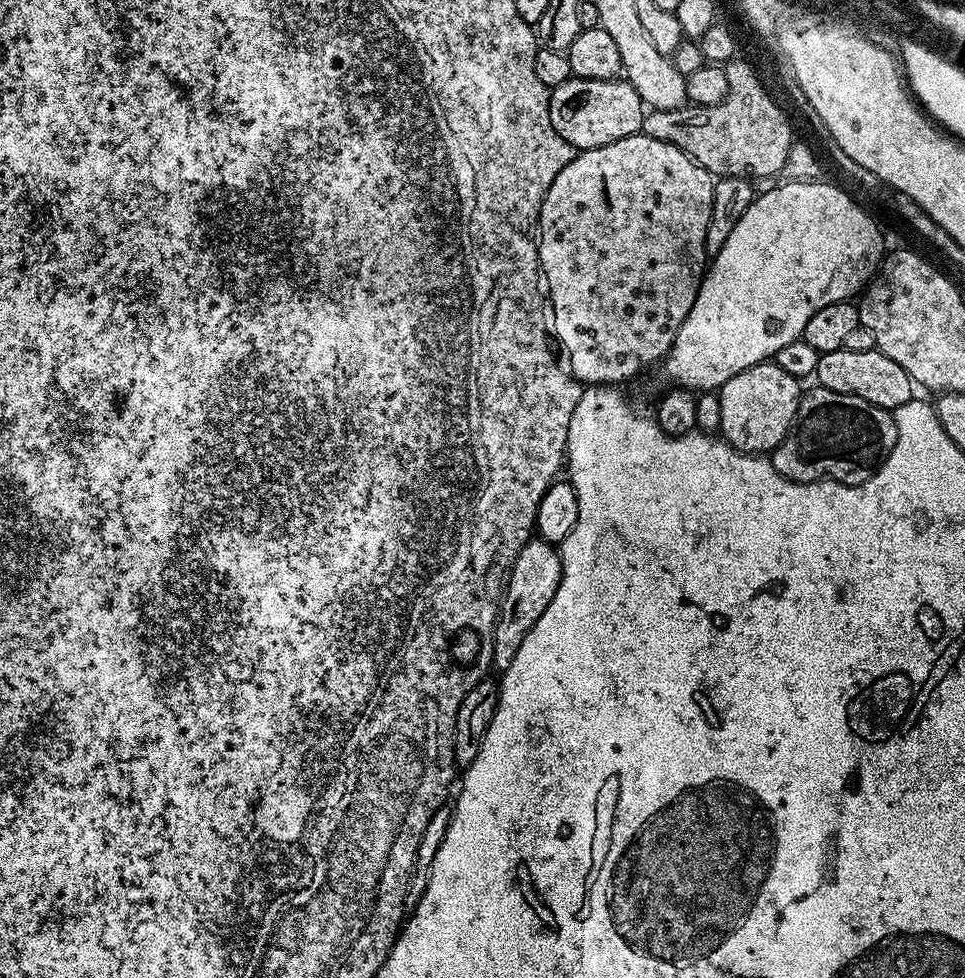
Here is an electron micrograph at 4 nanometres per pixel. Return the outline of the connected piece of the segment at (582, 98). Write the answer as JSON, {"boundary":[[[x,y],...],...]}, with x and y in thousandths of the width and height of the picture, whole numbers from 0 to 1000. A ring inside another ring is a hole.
{"boundary":[[[592,80],[571,91],[568,99],[570,125],[595,153],[632,149],[645,141],[663,135],[669,107],[649,80],[636,82],[599,82]]]}

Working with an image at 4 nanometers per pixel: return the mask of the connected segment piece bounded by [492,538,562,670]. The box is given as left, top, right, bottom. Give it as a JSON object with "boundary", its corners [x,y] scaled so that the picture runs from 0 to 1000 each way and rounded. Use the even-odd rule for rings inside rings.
{"boundary":[[[552,550],[541,558],[537,571],[526,586],[526,595],[522,608],[518,611],[518,627],[514,629],[514,643],[510,649],[510,677],[515,684],[521,685],[533,677],[533,669],[541,662],[545,648],[562,632],[566,620],[570,620],[582,591],[582,575],[575,556],[559,550]]]}

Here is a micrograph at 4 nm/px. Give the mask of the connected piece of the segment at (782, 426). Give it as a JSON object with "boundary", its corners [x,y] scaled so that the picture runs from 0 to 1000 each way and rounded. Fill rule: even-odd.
{"boundary":[[[802,370],[782,372],[756,387],[744,399],[748,411],[746,442],[766,462],[799,464],[815,448],[831,404],[830,390]]]}

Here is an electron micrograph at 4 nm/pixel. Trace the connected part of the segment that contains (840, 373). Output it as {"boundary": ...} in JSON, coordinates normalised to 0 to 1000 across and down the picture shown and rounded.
{"boundary":[[[868,358],[852,360],[848,366],[848,374],[844,385],[845,392],[856,399],[864,399],[864,403],[881,403],[885,407],[897,407],[897,411],[906,411],[906,415],[914,415],[927,419],[947,407],[947,394],[943,382],[926,370],[926,366],[918,366],[911,358]]]}

